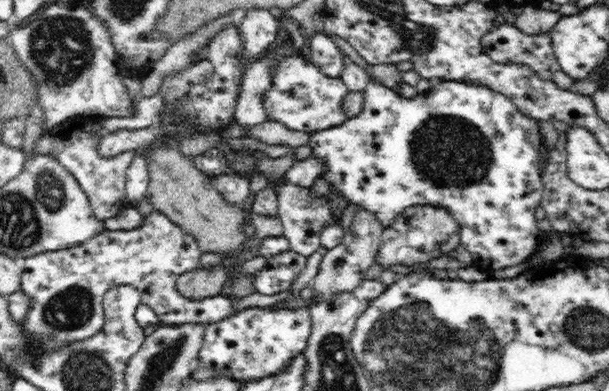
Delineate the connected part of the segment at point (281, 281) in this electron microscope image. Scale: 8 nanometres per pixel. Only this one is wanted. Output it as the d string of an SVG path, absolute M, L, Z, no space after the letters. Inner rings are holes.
M291 250L269 257L264 267L254 276L254 292L263 296L273 296L286 291L304 268L305 259L305 256Z

